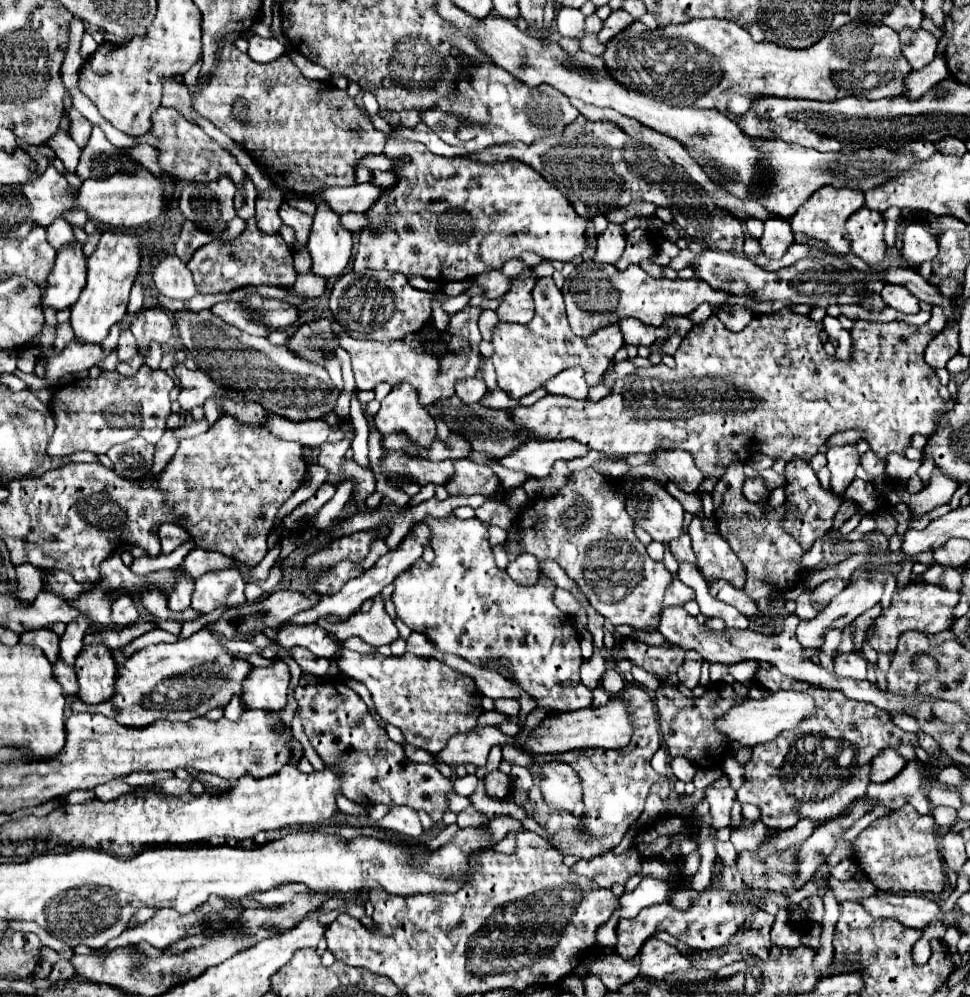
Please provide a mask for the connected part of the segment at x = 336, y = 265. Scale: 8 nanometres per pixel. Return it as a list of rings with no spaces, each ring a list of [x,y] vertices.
[[[320,205],[306,243],[312,257],[312,273],[322,279],[336,279],[344,273],[352,255],[352,235],[340,225],[330,207]]]

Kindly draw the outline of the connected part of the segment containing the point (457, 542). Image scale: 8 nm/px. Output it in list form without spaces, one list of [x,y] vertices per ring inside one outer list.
[[[454,515],[446,519],[424,519],[432,529],[432,549],[436,553],[432,563],[416,561],[410,569],[402,571],[394,579],[392,601],[398,617],[418,633],[424,633],[440,651],[454,653],[472,665],[488,667],[500,665],[510,671],[510,681],[524,693],[532,695],[538,707],[550,709],[548,717],[564,711],[576,711],[592,705],[592,691],[580,681],[583,661],[578,631],[574,619],[562,613],[552,603],[556,585],[540,575],[534,585],[518,585],[504,569],[494,563],[492,547],[488,543],[488,529],[480,519],[458,519]]]

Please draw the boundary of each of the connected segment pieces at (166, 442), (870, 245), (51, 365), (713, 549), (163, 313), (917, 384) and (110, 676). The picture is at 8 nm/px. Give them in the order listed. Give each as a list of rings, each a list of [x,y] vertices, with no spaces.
[[[166,429],[164,437],[156,443],[156,453],[154,453],[154,465],[148,473],[148,477],[154,477],[158,475],[172,459],[172,455],[176,453],[178,449],[178,437],[176,437],[176,429]]]
[[[860,207],[856,215],[848,217],[846,229],[852,243],[852,253],[862,257],[868,265],[878,265],[886,249],[882,213]]]
[[[70,341],[60,355],[55,355],[48,361],[46,379],[50,381],[50,385],[58,385],[58,379],[62,375],[88,371],[90,367],[104,361],[106,355],[108,351],[104,351],[98,344],[80,345],[76,341]]]
[[[700,517],[692,519],[688,535],[692,537],[692,549],[698,559],[696,567],[708,581],[726,579],[734,587],[744,585],[744,565],[718,533],[704,531]]]
[[[162,307],[144,309],[132,321],[130,331],[134,333],[134,337],[138,341],[140,353],[146,353],[146,349],[148,349],[148,345],[152,341],[156,341],[158,345],[164,345],[172,337],[172,333],[174,333],[172,313],[166,311],[166,309],[162,309]]]
[[[932,305],[930,313],[930,321],[920,327],[908,325],[904,321],[854,321],[850,331],[852,355],[846,361],[828,357],[820,340],[820,325],[810,321],[806,315],[792,313],[790,309],[768,313],[764,323],[762,317],[756,317],[740,333],[728,331],[718,317],[708,317],[704,323],[696,323],[682,339],[676,351],[676,367],[672,369],[672,375],[668,373],[668,367],[664,367],[666,371],[662,371],[660,377],[656,367],[636,369],[632,375],[618,379],[610,395],[600,401],[546,395],[530,407],[512,409],[510,415],[518,427],[526,427],[540,439],[576,439],[588,449],[616,455],[650,453],[656,447],[684,449],[692,453],[704,477],[716,479],[720,479],[728,463],[748,459],[748,455],[760,451],[760,445],[766,445],[766,455],[772,459],[782,457],[784,461],[790,461],[800,457],[808,461],[818,453],[830,435],[854,427],[862,429],[870,449],[878,457],[886,459],[886,455],[892,451],[902,453],[910,445],[910,437],[914,433],[932,435],[936,429],[936,417],[946,405],[938,395],[940,381],[932,367],[924,361],[924,347],[944,329],[946,313],[938,305]]]
[[[104,645],[84,647],[74,663],[78,675],[78,699],[96,705],[112,699],[116,689],[116,665],[112,651]]]

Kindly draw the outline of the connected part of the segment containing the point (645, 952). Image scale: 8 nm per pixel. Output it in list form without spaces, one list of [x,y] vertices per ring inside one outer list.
[[[648,939],[642,947],[642,965],[640,965],[640,977],[648,981],[660,981],[664,975],[678,971],[678,969],[688,969],[692,967],[690,959],[684,957],[676,947],[658,941],[658,939]]]

